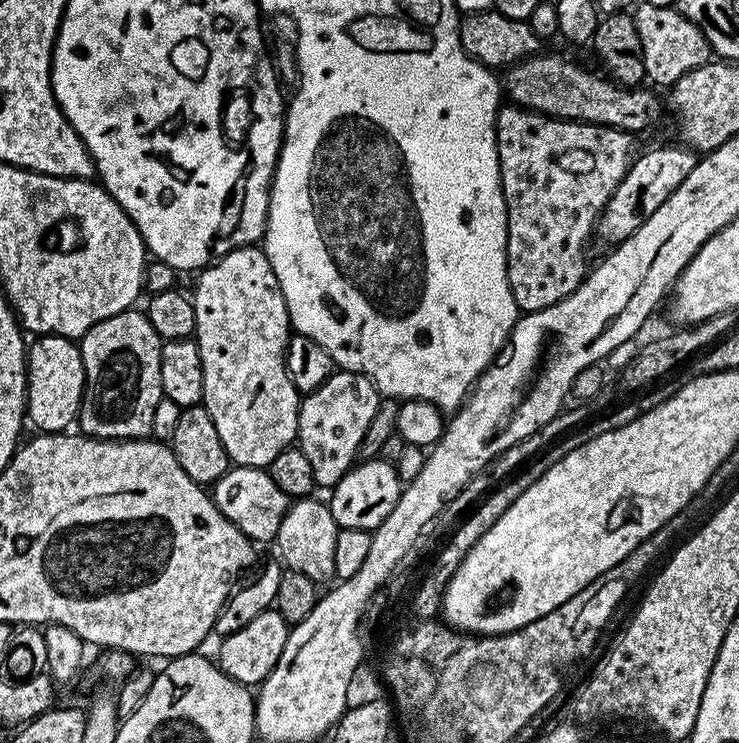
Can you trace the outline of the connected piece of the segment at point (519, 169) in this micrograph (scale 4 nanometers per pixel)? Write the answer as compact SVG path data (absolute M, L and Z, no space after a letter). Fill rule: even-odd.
M504 106L497 112L496 149L508 215L508 281L521 313L546 310L546 306L554 306L554 302L569 296L583 282L586 275L584 247L588 239L593 239L596 222L606 202L610 202L610 194L614 194L633 162L632 140L633 133L618 128L558 120L528 108Z

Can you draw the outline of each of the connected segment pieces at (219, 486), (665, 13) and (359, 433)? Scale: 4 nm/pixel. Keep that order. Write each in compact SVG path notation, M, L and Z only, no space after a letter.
M229 467L228 472L211 485L210 495L220 513L253 542L275 541L278 526L288 513L290 503L290 497L275 484L270 472L262 468Z
M650 2L639 4L635 5L634 19L638 38L642 38L640 56L644 59L644 75L649 81L671 86L690 70L709 63L710 49L697 24L687 20L675 7L663 8Z
M343 370L333 371L330 378L322 384L318 390L307 393L300 402L300 417L298 418L298 447L306 454L313 470L313 478L320 488L325 490L335 488L336 483L343 478L348 469L353 467L357 459L356 451L363 440L363 436L378 410L381 395L376 391L375 384L367 376L360 372L345 372Z

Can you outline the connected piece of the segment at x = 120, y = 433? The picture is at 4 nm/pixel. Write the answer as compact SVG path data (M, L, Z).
M129 310L119 312L86 330L86 334L79 337L78 343L82 354L82 366L84 367L84 397L80 403L80 414L78 417L78 428L85 436L95 436L97 440L142 440L152 436L152 423L154 422L154 410L158 402L164 396L162 390L162 378L160 377L160 335L150 326L150 318L143 311Z

